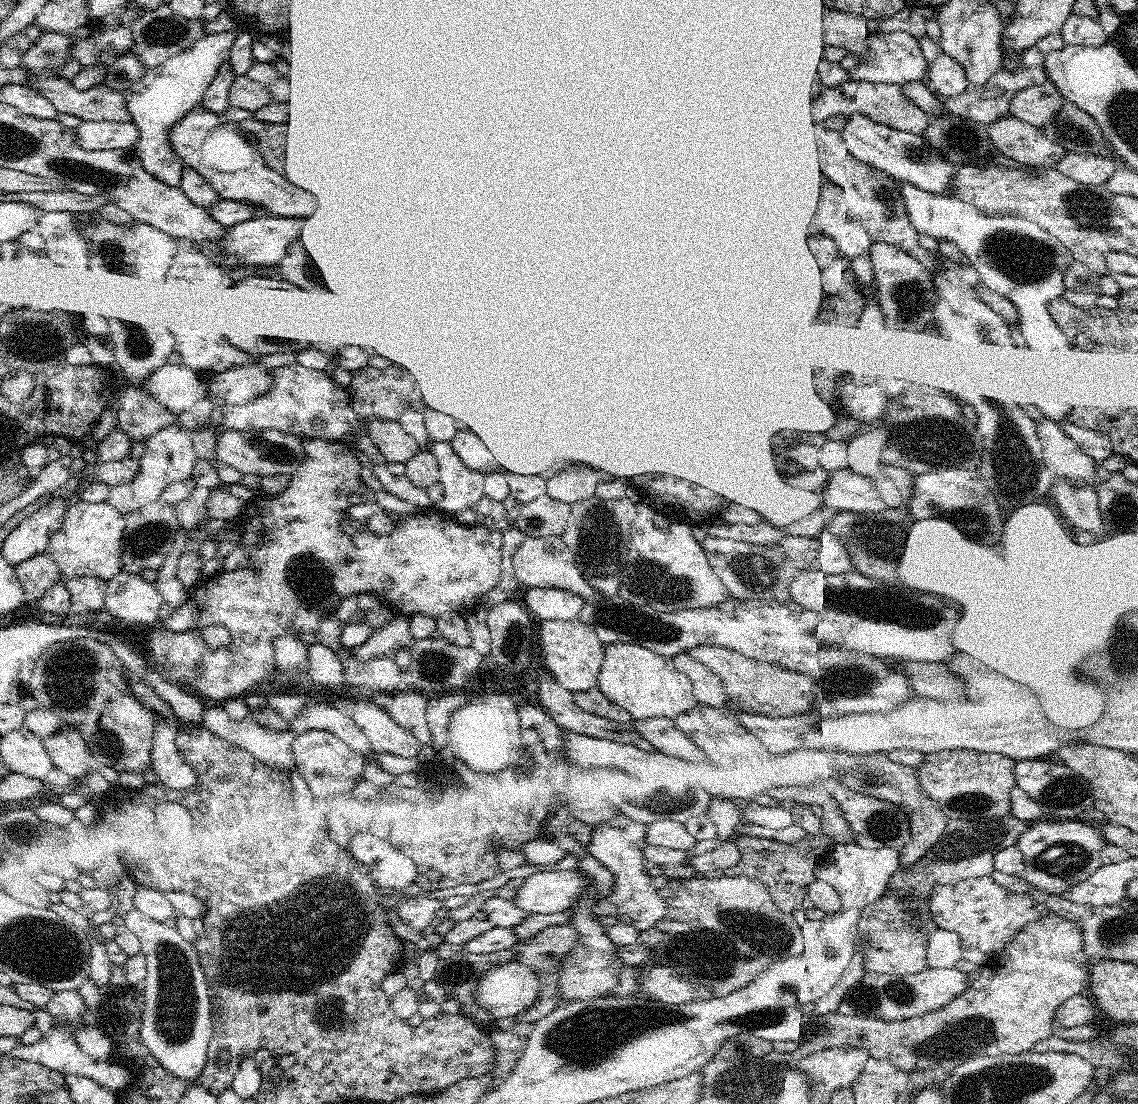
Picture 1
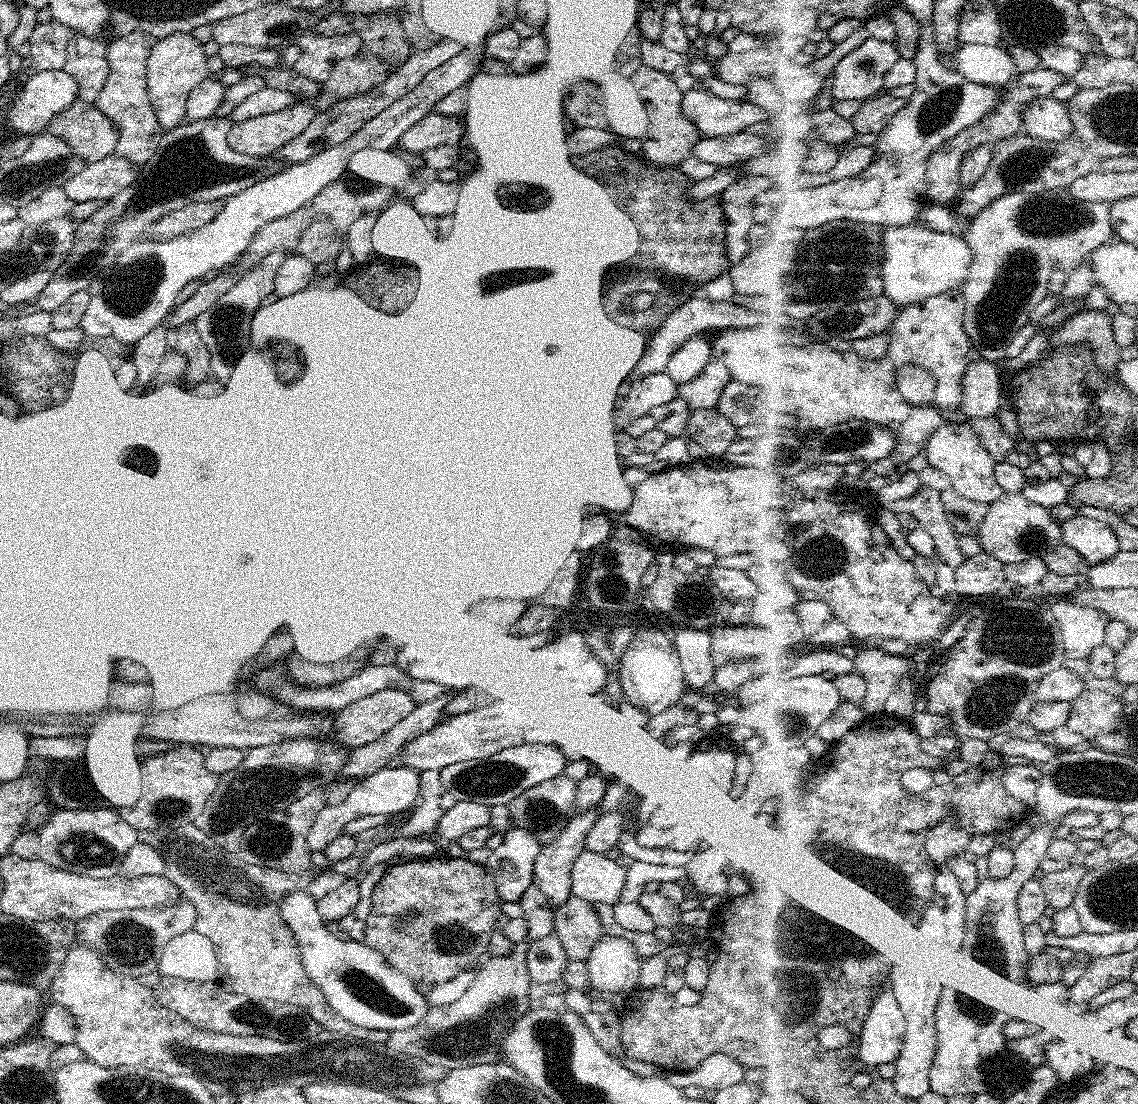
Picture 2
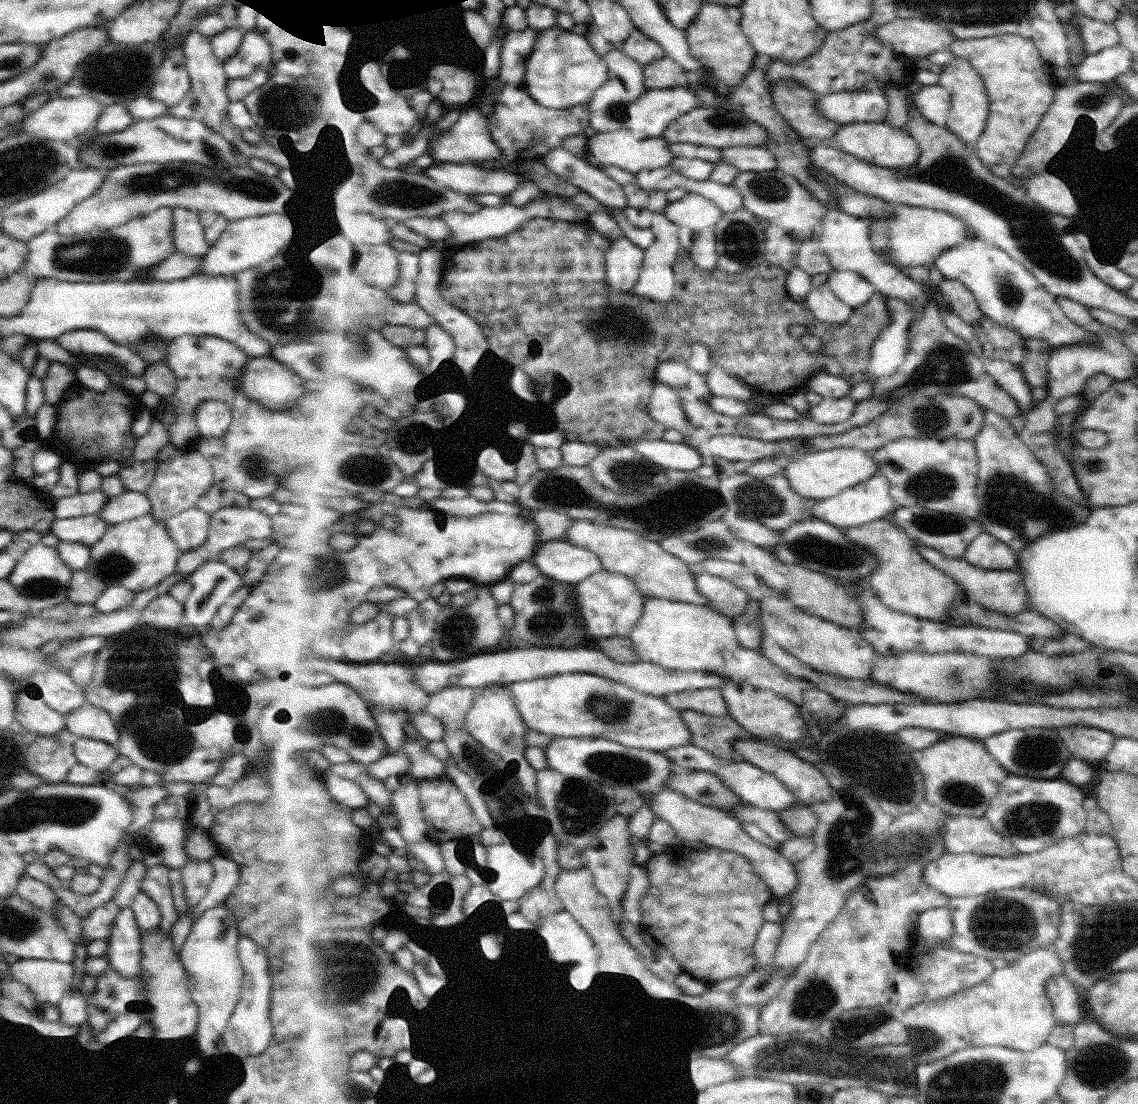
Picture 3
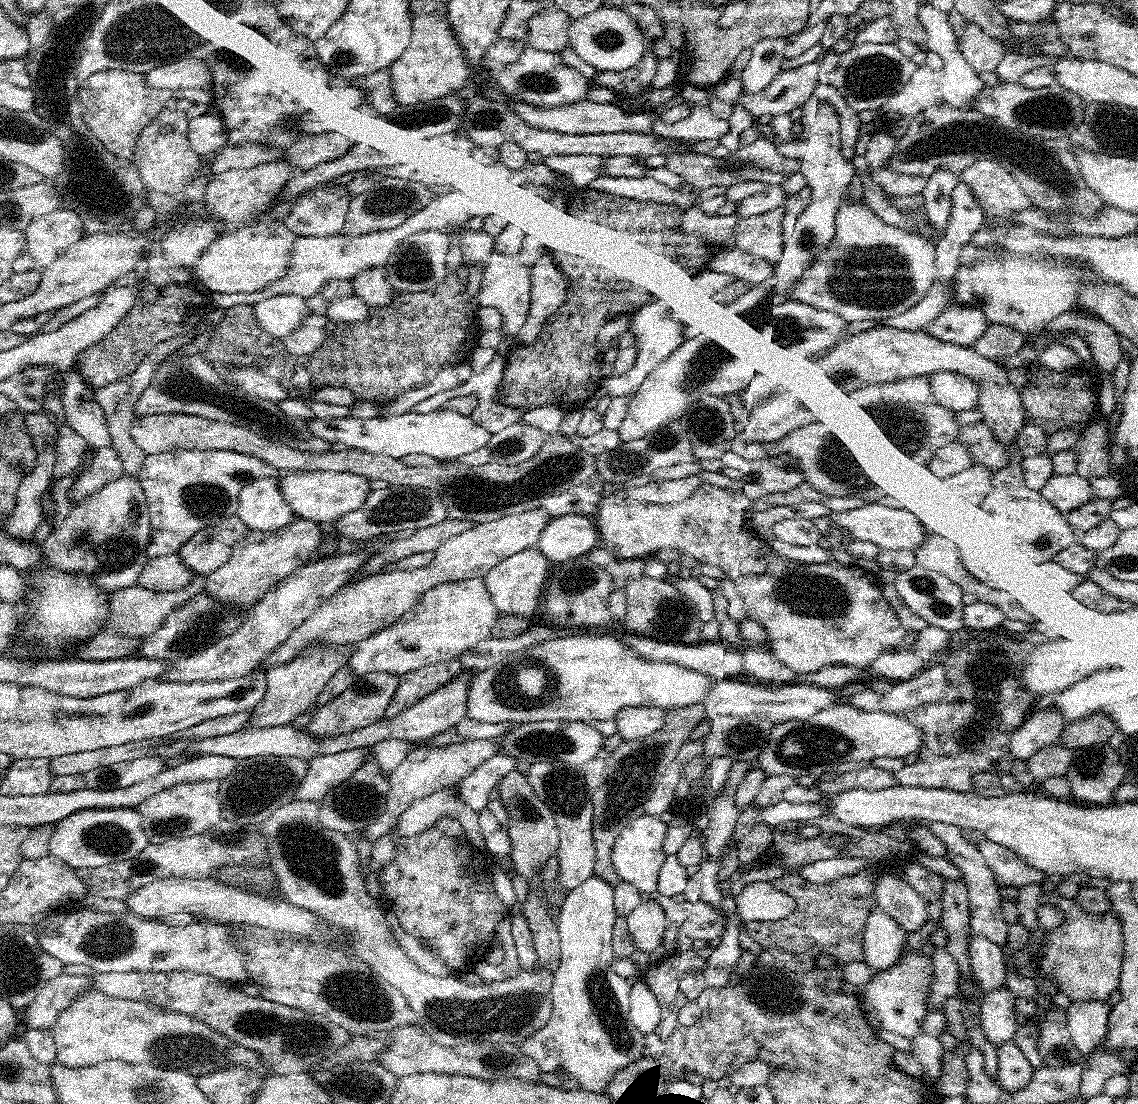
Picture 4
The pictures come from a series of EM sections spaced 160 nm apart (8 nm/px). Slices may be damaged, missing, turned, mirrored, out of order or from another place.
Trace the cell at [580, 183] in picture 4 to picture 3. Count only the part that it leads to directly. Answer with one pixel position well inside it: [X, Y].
[598, 185]

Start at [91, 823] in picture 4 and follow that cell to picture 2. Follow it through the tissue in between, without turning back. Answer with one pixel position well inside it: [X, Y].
[89, 843]

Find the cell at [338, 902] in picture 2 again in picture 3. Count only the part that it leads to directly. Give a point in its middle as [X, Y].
[691, 822]

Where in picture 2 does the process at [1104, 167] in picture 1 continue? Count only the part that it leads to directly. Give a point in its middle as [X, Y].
[52, 204]

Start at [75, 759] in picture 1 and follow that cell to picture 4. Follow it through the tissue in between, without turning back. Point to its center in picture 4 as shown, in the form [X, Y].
[1052, 760]

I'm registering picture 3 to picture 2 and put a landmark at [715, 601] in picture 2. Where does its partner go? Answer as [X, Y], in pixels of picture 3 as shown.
[437, 631]

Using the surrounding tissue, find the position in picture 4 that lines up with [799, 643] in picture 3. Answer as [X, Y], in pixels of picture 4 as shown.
[332, 653]

